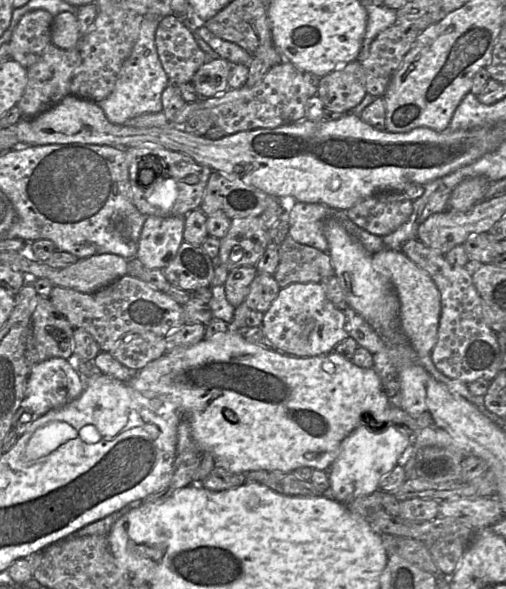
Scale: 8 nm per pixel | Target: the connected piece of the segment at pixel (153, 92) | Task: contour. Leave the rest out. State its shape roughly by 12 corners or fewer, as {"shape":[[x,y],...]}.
{"shape":[[143,17],[113,91],[98,103],[125,124],[162,111],[170,81],[157,53],[163,17]]}

